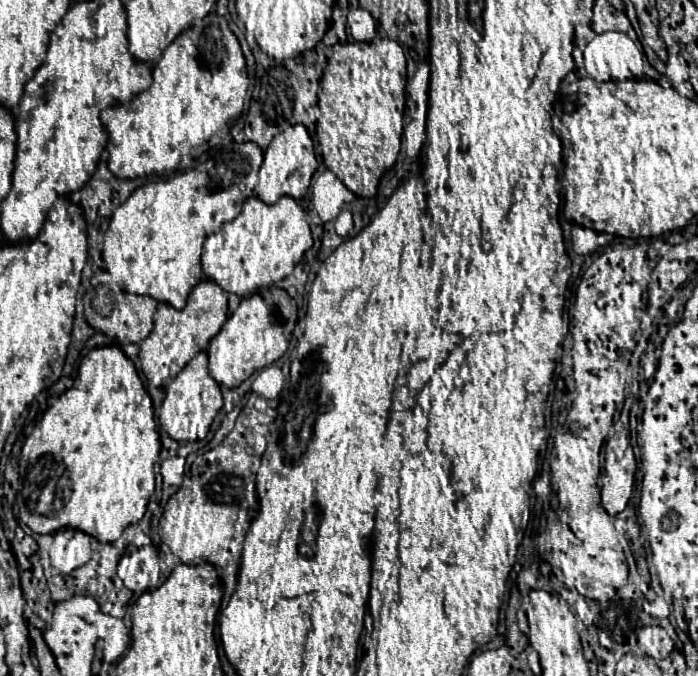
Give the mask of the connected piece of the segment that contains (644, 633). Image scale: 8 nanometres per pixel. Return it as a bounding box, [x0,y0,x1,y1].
[638,625,674,659]

